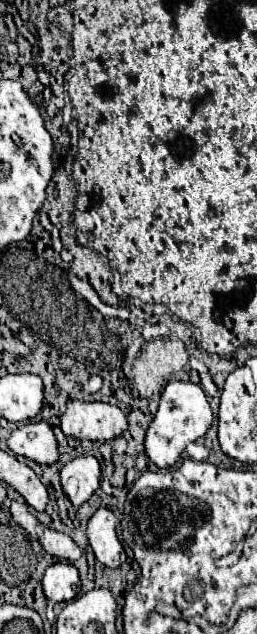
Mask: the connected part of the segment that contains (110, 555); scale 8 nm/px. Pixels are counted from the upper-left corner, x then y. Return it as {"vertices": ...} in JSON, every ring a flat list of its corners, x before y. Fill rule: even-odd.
{"vertices":[[98,509,88,521,88,541,100,561,106,567,120,567,126,561,126,553,122,543,116,537,116,515,110,509]]}

